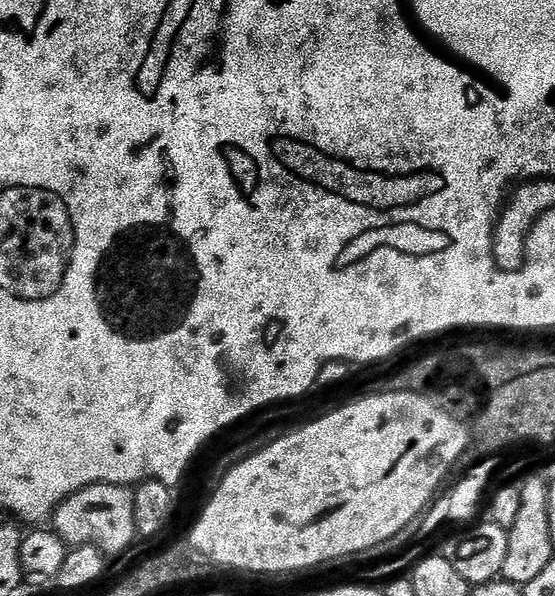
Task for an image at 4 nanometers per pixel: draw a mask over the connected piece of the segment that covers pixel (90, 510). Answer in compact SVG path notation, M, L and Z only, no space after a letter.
M95 482L63 502L54 515L56 535L69 548L92 546L105 556L120 554L137 541L134 524L134 493L129 487Z

